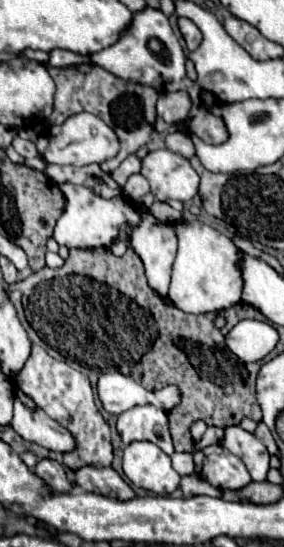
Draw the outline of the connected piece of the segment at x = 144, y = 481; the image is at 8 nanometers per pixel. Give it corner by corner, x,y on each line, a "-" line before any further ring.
146,440
124,448
124,474
132,484
158,496
168,496
180,486
180,474
170,466
170,458

